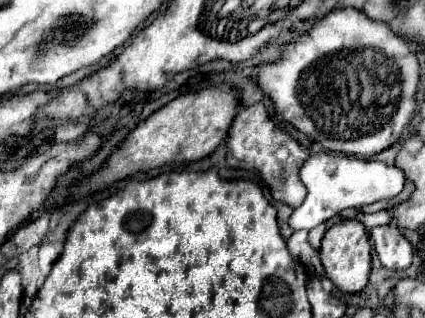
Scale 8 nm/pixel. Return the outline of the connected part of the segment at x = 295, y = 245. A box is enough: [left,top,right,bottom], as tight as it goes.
[287,231,323,273]

